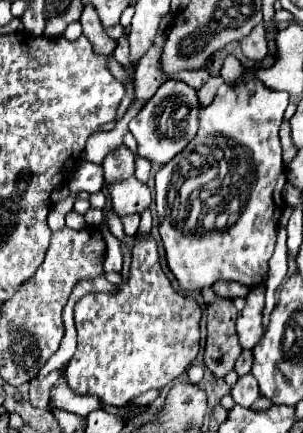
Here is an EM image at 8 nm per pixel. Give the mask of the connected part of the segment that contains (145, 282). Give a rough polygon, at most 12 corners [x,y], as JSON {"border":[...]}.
{"border":[[153,238],[75,306],[67,386],[125,406],[199,352],[201,306]]}

